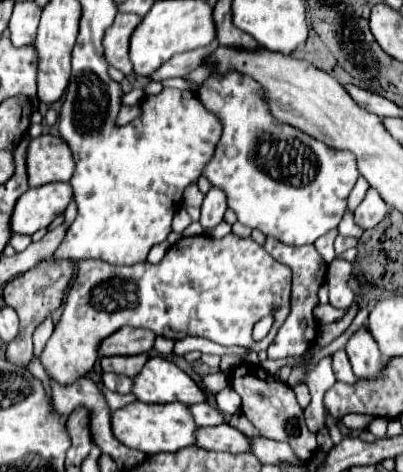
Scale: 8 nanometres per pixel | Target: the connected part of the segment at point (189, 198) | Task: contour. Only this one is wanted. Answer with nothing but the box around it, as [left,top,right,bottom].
[182,186,202,206]

